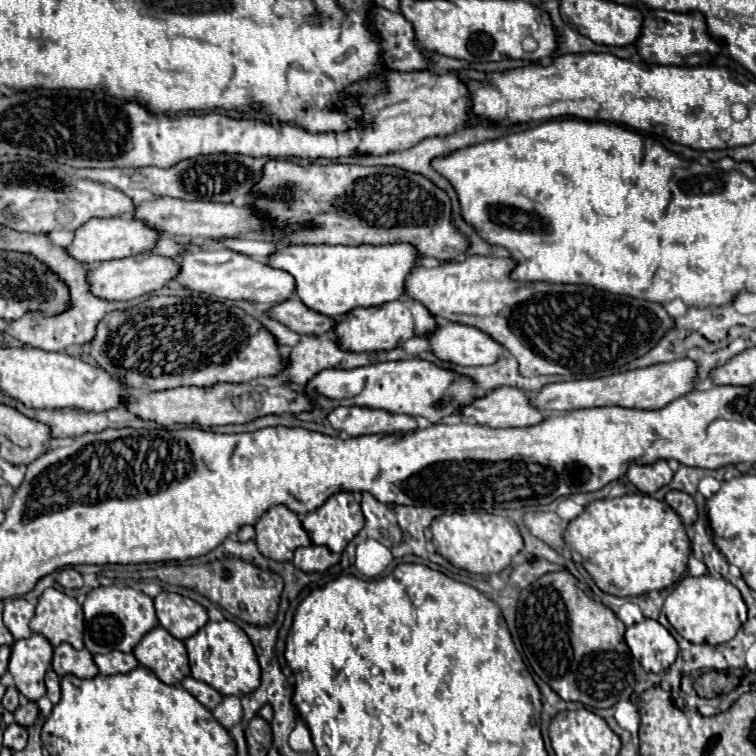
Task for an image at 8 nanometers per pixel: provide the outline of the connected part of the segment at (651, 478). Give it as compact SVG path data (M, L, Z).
M656 461L650 465L632 465L628 467L628 479L646 495L658 491L660 487L668 485L672 479L672 469L666 461Z

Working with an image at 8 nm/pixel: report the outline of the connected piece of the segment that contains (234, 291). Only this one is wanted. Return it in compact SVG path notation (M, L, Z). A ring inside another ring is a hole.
M190 249L180 255L180 271L176 279L182 287L212 295L218 299L244 299L250 303L280 303L294 293L294 277L286 271L272 269L252 257L230 249Z

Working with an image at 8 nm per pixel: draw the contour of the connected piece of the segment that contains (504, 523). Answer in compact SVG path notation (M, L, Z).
M490 513L440 515L432 521L430 529L432 529L432 543L446 561L450 561L458 569L466 569L478 575L504 571L512 563L512 557L520 553L524 547L518 527L504 517Z

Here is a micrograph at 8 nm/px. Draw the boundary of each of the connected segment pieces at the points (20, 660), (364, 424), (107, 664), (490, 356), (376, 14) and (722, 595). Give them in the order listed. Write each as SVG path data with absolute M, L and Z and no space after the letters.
M38 633L12 645L8 671L14 677L16 689L30 701L38 701L46 695L44 673L50 667L52 651L48 639Z
M338 407L328 413L328 423L336 431L346 431L350 437L370 435L370 433L400 433L414 431L418 425L408 415L388 413L368 407Z
M110 651L104 655L94 655L94 663L98 665L102 675L116 675L116 673L128 673L134 667L138 667L138 661L132 653L122 651Z
M460 323L438 325L426 335L426 339L430 343L430 351L440 361L454 365L490 365L504 351L502 345L480 329Z
M382 7L370 11L374 29L380 33L384 49L384 65L394 71L418 71L428 69L430 59L416 43L414 27L402 13L392 13Z
M700 575L684 577L664 601L664 613L670 625L690 643L720 645L730 641L747 621L748 609L740 591L724 577Z

